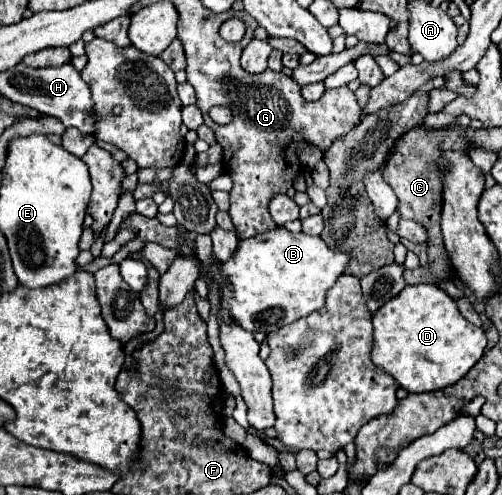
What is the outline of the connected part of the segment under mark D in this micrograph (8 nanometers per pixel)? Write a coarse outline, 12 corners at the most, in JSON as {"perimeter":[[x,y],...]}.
{"perimeter":[[436,285],[374,315],[370,359],[408,393],[460,381],[486,335]]}

